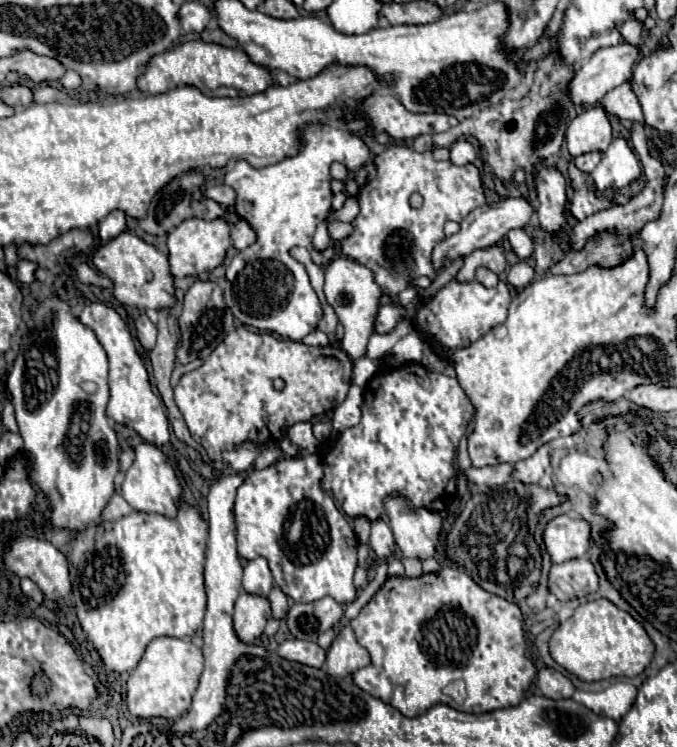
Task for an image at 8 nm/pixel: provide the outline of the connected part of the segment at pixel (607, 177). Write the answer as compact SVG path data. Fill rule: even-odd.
M615 138L603 154L599 166L591 172L593 184L599 192L623 188L641 174L641 162L625 138Z

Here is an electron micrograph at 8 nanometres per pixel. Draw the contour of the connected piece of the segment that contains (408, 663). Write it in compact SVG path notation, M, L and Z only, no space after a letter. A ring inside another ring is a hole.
M441 568L439 572L423 574L419 578L387 578L383 588L361 610L361 616L351 620L351 628L357 634L359 644L363 644L371 654L371 664L357 670L353 682L375 698L389 702L407 718L415 718L437 704L447 704L469 714L485 714L497 708L517 706L537 672L533 662L525 658L523 614L519 606L483 590L467 572L457 568ZM431 620L433 646L425 648L425 632Z

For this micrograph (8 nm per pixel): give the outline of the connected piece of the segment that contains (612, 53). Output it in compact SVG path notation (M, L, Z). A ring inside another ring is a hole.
M621 42L613 48L601 48L597 50L589 62L585 62L583 66L577 68L575 72L575 78L569 86L569 94L573 98L575 104L585 104L585 106L593 106L597 104L609 90L621 86L623 82L629 82L631 80L631 68L633 64L637 62L641 54L641 48L639 44L629 44L629 42Z

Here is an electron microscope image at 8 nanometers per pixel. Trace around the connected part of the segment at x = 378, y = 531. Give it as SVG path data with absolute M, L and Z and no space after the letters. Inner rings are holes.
M377 520L377 522L371 522L371 540L369 540L375 556L379 560L393 560L395 558L395 538L393 538L393 532L391 528L383 522L383 520Z

